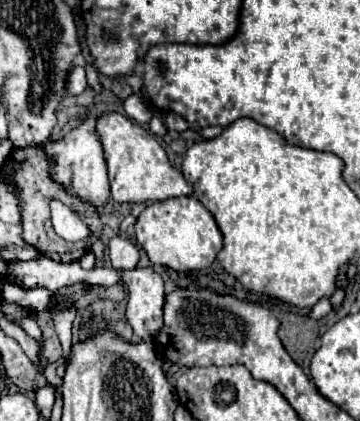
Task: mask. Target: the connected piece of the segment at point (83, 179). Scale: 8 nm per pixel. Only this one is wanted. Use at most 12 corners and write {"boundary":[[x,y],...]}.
{"boundary":[[94,116],[44,150],[66,192],[104,206],[110,184]]}

